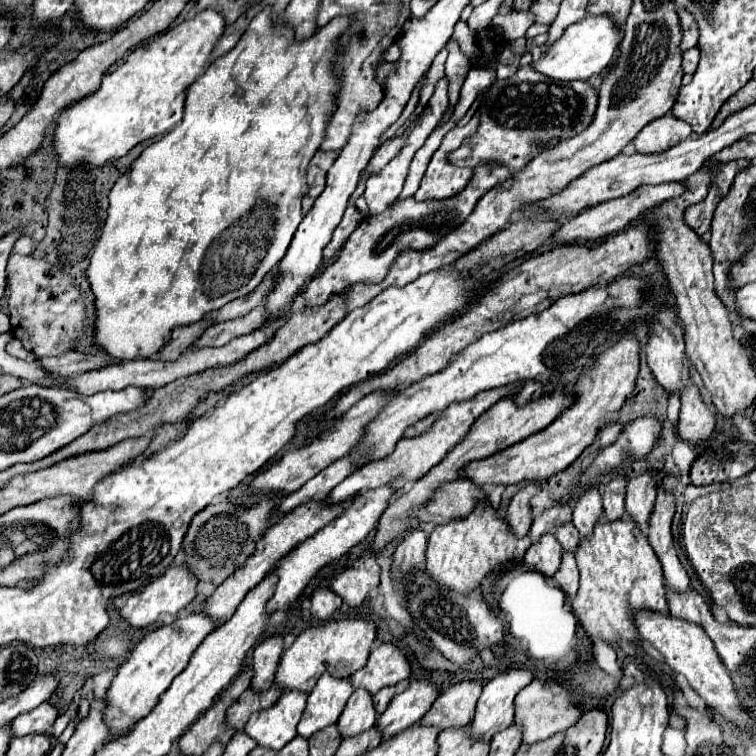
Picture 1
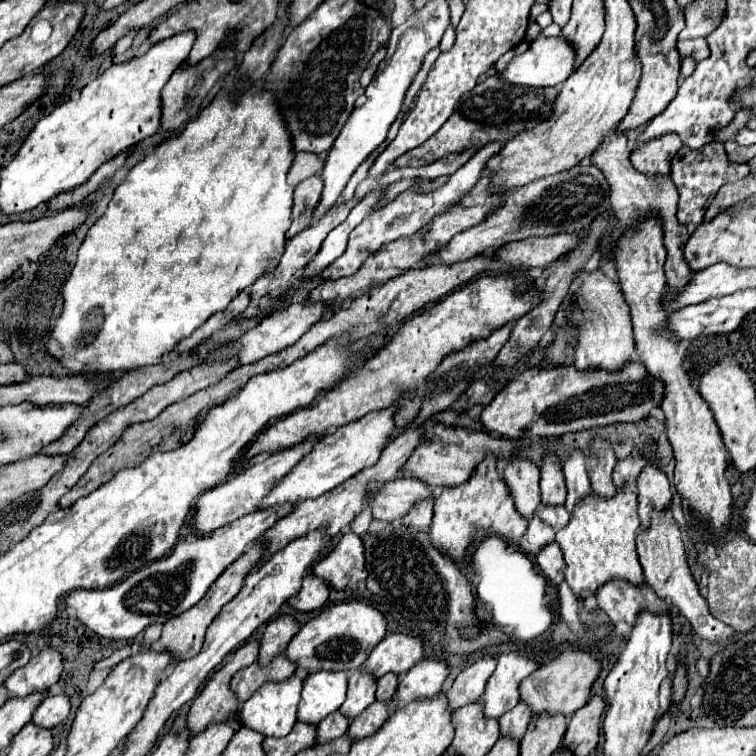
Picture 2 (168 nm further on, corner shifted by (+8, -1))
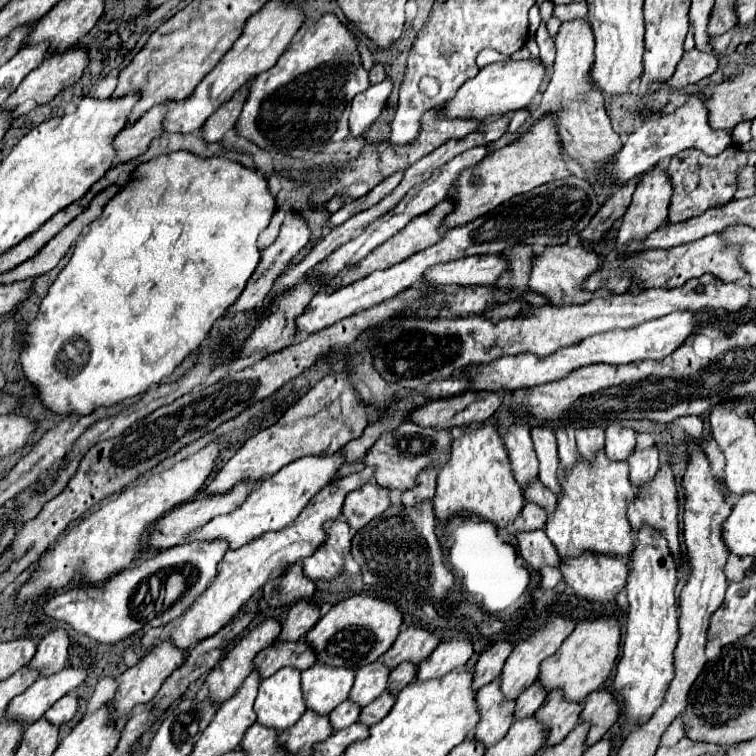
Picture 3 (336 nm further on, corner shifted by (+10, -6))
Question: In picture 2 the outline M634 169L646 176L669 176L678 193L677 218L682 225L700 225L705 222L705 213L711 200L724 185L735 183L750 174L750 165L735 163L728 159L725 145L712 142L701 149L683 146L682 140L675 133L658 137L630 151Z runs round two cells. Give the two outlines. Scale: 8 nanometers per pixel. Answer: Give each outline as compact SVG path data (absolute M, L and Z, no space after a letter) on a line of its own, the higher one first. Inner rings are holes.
M666 134L630 151L630 159L634 169L646 176L670 176L671 160L682 146L678 135Z
M712 142L701 149L692 149L682 146L676 156L671 160L671 174L678 193L677 218L682 225L700 225L705 222L705 213L711 200L714 200L718 190L724 185L735 183L750 174L750 165L735 163L728 159L725 145Z

